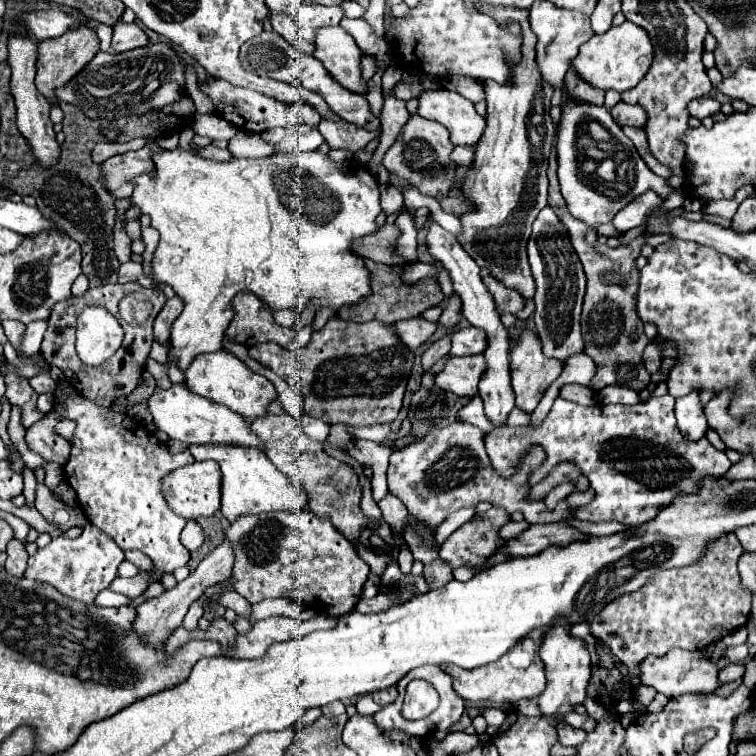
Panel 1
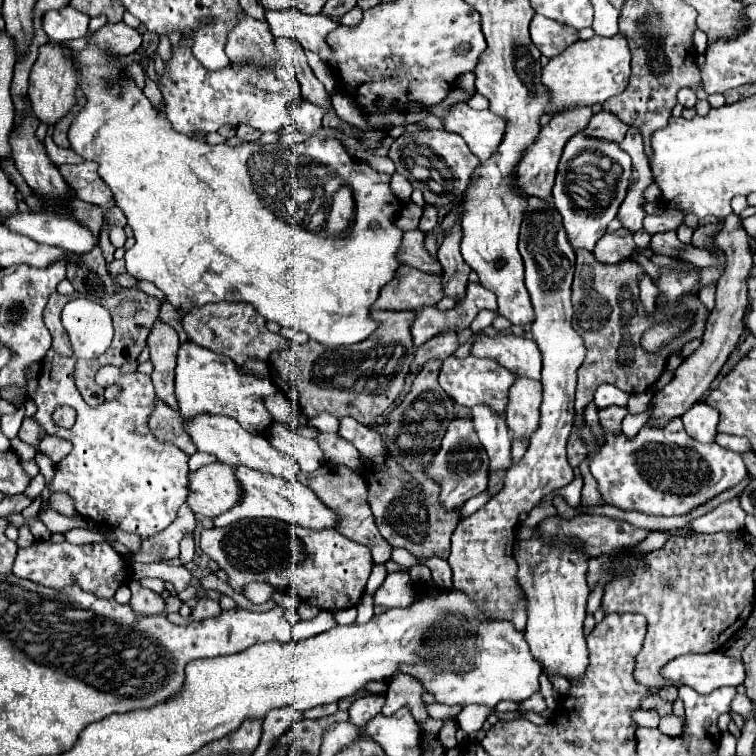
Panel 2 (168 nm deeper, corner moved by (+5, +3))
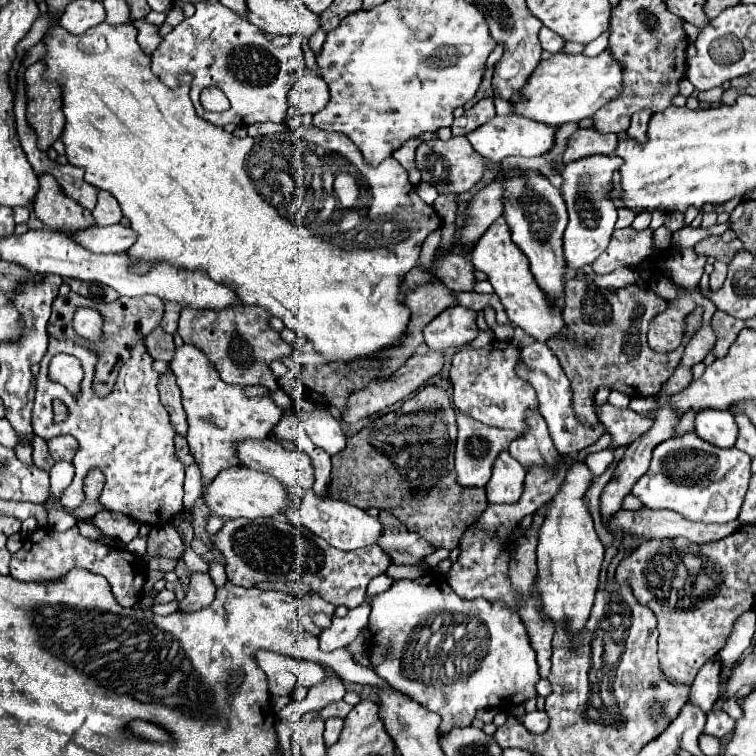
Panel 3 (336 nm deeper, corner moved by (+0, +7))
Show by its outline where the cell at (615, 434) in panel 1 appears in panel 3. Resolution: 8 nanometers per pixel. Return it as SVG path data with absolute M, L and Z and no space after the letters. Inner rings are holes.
M693 432L661 442L653 450L651 468L639 478L631 494L649 508L667 508L679 512L687 520L723 524L737 520L749 478L751 458L745 452L737 448L719 450L717 446L703 442Z

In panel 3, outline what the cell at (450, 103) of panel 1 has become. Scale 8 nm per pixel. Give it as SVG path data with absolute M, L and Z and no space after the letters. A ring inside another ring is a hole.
M495 116L491 122L483 124L479 130L473 130L467 134L467 140L471 146L487 160L501 162L505 156L543 156L547 154L553 144L555 144L555 128L541 124L541 122L531 122L529 118L511 118L509 116Z

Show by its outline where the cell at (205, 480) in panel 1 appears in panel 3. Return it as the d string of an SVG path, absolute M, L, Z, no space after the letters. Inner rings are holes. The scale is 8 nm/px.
M239 466L239 470L223 470L223 474L217 474L217 478L211 482L211 486L207 486L207 490L203 492L203 500L215 516L221 516L227 520L273 518L273 516L281 514L283 510L287 510L287 506L289 508L293 506L293 502L287 498L283 484L279 484L275 478L271 478L263 472L255 472L247 466Z

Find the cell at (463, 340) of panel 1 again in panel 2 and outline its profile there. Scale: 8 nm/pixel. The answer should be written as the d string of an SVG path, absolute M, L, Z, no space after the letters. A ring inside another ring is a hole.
M482 330L474 332L474 344L470 354L476 358L492 358L506 366L516 376L526 376L540 380L542 358L534 340L516 334L496 334L488 336Z

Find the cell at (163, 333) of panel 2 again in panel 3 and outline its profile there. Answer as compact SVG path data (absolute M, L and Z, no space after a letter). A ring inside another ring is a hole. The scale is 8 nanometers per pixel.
M173 372L161 376L159 392L161 392L161 402L163 402L163 406L165 406L167 412L169 412L171 426L173 426L175 434L179 434L179 436L185 438L189 426L187 426L187 416L185 416L183 404L181 404L181 392L179 392L179 388L177 388L177 384L175 384Z

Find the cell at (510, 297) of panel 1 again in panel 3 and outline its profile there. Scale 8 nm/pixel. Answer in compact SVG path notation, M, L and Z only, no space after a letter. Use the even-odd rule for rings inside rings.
M453 306L451 310L445 310L423 330L425 344L437 352L465 346L473 342L477 334L477 312L465 306Z

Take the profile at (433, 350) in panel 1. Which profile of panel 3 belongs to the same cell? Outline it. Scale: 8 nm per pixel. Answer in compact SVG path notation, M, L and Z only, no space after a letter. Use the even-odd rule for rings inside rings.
M429 386L401 404L397 412L375 418L367 428L347 438L347 448L333 456L329 496L343 502L369 502L369 508L393 512L409 530L423 534L435 548L453 550L459 546L463 532L485 512L489 506L485 488L467 488L457 484L455 474L455 440L457 422L455 408L451 406L443 388Z

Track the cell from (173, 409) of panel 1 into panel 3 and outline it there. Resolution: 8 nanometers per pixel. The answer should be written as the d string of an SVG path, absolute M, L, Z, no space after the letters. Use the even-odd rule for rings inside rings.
M269 438L263 442L243 442L239 460L247 468L271 474L287 488L299 488L303 492L315 482L313 462L303 450L287 450Z

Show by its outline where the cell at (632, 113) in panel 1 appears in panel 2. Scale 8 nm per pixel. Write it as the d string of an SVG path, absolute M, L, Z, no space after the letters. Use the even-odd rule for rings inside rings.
M598 112L592 116L588 128L584 130L586 134L594 136L594 138L606 138L606 140L612 140L612 142L622 142L626 132L628 132L628 124L620 122L618 118L614 118L612 112Z

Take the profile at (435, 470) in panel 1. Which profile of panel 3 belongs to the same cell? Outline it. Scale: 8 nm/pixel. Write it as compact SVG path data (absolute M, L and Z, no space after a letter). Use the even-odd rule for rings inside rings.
M457 414L459 424L459 436L457 436L457 450L455 450L455 470L457 470L457 482L461 486L485 486L491 478L493 464L497 456L515 440L519 434L511 430L499 430L491 426L483 426L481 422L467 418L467 414Z

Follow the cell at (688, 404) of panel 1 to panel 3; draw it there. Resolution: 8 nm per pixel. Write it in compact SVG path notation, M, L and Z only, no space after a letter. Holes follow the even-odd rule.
M703 410L695 418L695 434L717 448L733 448L737 440L737 424L731 412Z

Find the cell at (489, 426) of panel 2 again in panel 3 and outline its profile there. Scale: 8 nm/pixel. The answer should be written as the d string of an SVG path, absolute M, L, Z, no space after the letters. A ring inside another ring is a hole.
M503 452L497 462L493 476L487 484L487 498L491 504L515 504L521 498L523 492L523 480L525 472L515 458L509 456L509 452Z

